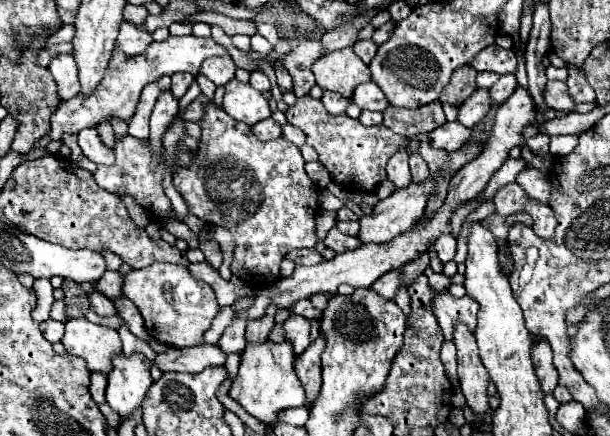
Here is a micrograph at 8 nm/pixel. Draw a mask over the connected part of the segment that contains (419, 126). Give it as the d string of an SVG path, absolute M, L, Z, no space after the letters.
M430 102L426 106L420 108L394 108L388 106L384 110L384 124L400 134L400 136L416 136L416 134L426 134L432 132L434 128L442 126L446 122L444 112L442 112L442 104Z

